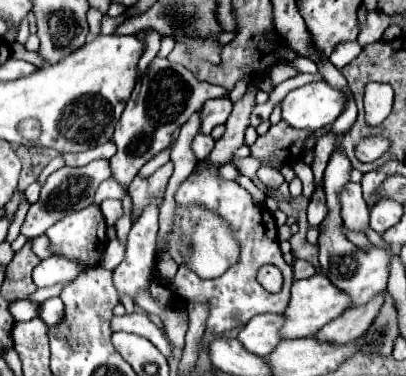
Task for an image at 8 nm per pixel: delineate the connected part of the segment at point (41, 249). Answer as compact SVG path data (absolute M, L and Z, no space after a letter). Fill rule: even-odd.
M40 236L40 238L32 240L32 248L34 248L34 252L36 252L38 258L48 258L52 254L50 252L50 242L48 242L46 236Z

